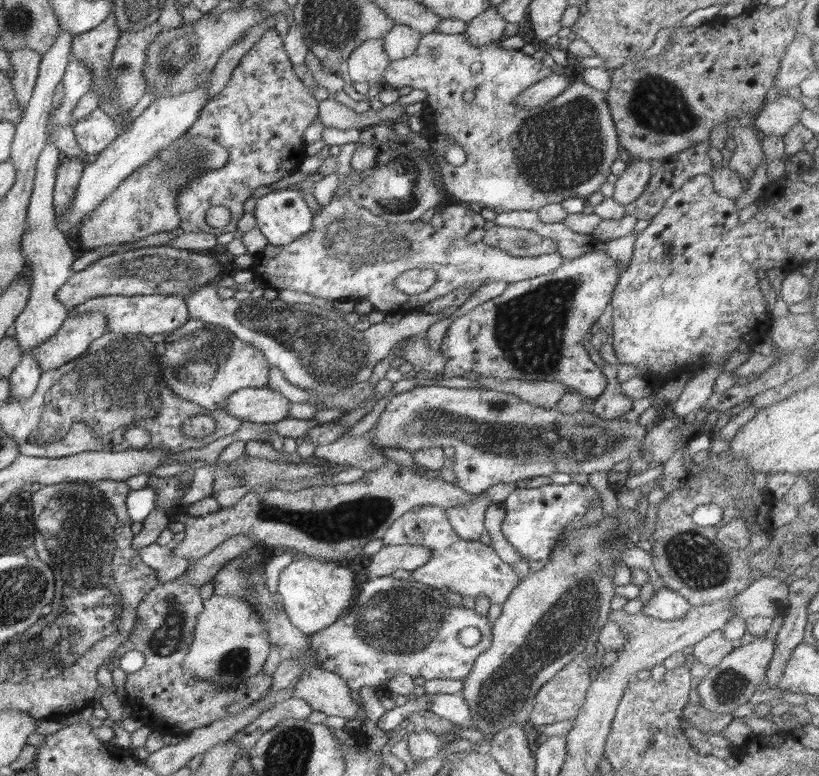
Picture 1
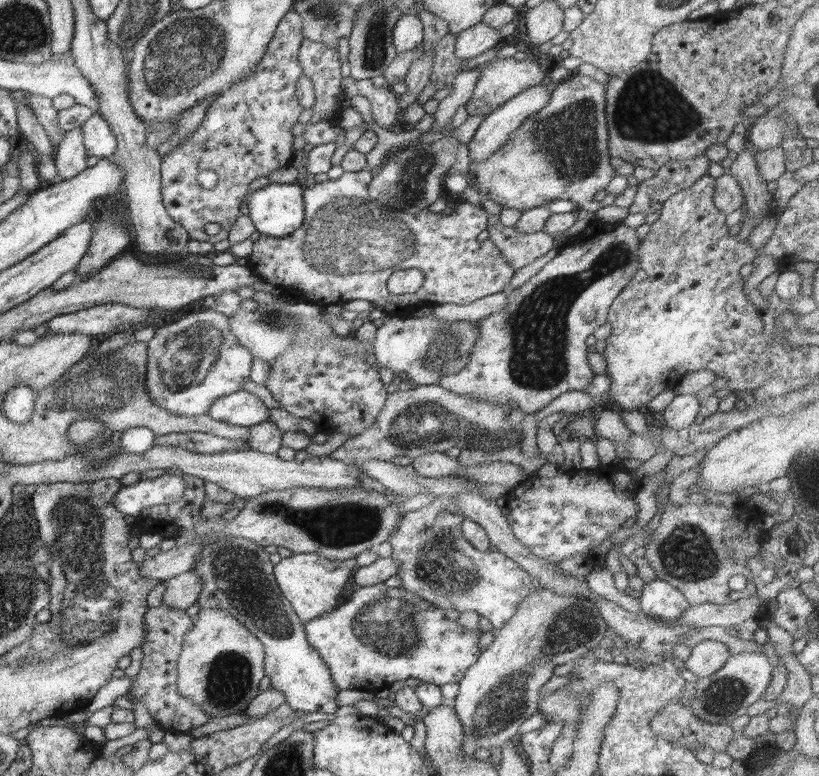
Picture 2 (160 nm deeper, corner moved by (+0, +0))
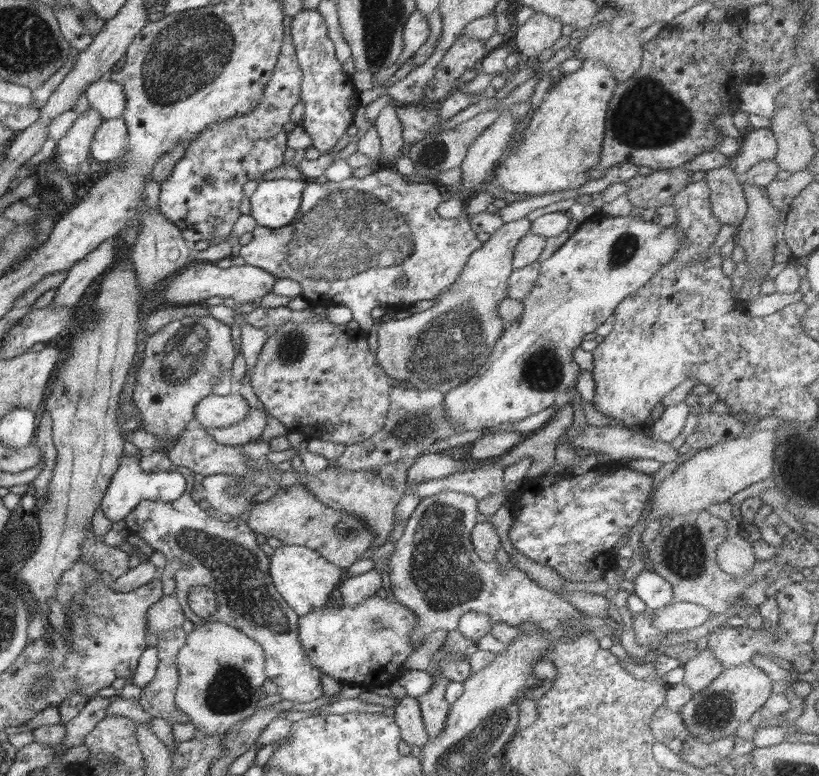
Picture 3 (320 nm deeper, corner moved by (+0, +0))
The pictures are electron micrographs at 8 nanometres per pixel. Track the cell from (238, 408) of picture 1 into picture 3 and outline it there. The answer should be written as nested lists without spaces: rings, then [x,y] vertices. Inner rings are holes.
[[[236,390],[228,395],[212,394],[200,399],[194,409],[194,422],[201,428],[224,428],[246,418],[250,407]]]

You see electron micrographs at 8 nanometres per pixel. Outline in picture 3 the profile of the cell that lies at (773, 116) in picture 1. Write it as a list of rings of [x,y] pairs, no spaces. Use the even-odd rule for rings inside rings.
[[[751,128],[741,144],[740,152],[729,162],[732,170],[740,176],[760,162],[775,159],[778,153],[775,134],[769,128]]]

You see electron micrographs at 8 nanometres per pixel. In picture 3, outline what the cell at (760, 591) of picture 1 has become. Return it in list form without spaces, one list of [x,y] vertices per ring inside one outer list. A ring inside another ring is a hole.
[[[672,602],[662,610],[652,610],[647,613],[652,617],[652,626],[664,634],[673,630],[690,631],[698,626],[704,626],[704,622],[717,615],[711,614],[702,606],[684,602]]]

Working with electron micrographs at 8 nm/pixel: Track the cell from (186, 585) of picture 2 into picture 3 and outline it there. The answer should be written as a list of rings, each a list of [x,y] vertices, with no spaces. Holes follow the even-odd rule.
[[[174,592],[169,596],[163,595],[160,601],[152,604],[146,616],[147,631],[157,636],[166,630],[181,627],[186,620]]]

